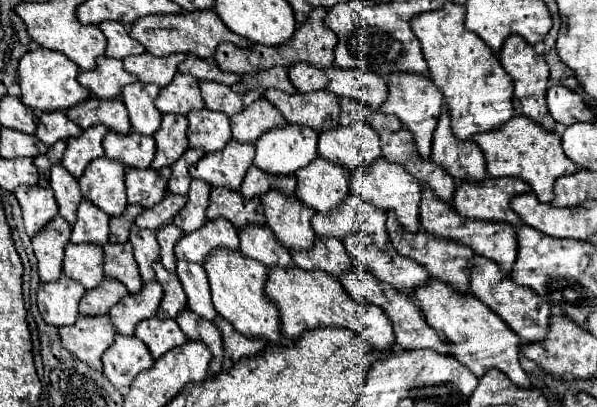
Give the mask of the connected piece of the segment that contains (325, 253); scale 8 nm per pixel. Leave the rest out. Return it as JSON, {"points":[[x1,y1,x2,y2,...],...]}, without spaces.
{"points":[[317,239,317,247,313,247,313,251,297,251,293,261,303,271,319,269,333,275,335,279,351,269,351,257,347,255,343,243,337,239,329,239,329,243,321,243,321,239]]}

